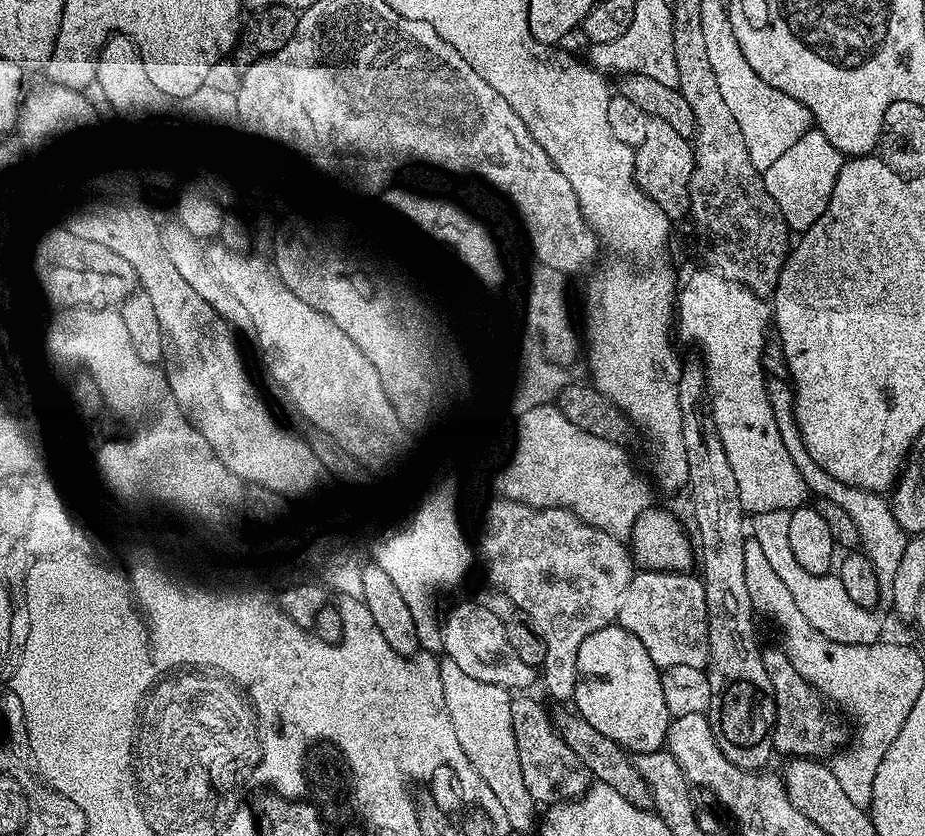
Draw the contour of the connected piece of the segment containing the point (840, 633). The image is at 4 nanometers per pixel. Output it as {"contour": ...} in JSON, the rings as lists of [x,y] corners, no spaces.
{"contour":[[[782,510],[757,512],[750,520],[750,536],[751,539],[758,542],[758,546],[762,546],[762,551],[766,553],[766,558],[769,560],[771,568],[777,572],[778,578],[782,578],[782,582],[786,582],[790,595],[794,597],[794,606],[798,606],[798,610],[802,610],[802,614],[806,614],[806,622],[810,622],[810,626],[814,626],[814,630],[826,634],[826,638],[830,638],[834,642],[839,644],[877,643],[881,639],[881,624],[868,620],[869,611],[857,607],[847,594],[846,586],[842,585],[839,575],[819,576],[810,574],[806,570],[802,570],[802,566],[798,566],[798,562],[794,558],[794,550],[790,550],[788,541],[791,517],[791,512]]]}

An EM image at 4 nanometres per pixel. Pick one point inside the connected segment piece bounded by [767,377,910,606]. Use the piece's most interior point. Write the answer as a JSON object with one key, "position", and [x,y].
{"position":[883,540]}

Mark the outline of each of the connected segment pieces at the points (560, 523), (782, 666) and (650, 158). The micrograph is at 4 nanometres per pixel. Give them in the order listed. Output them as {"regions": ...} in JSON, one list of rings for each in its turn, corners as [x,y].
{"regions":[[[[496,498],[496,501],[484,512],[484,529],[480,532],[478,556],[481,561],[482,559],[485,560],[484,568],[488,571],[489,582],[498,591],[505,592],[508,595],[509,602],[516,607],[513,609],[519,610],[525,616],[529,616],[534,622],[538,634],[542,634],[542,642],[546,642],[546,658],[542,665],[542,684],[544,680],[545,690],[556,699],[556,702],[571,701],[576,694],[576,682],[580,679],[580,675],[578,674],[578,646],[582,646],[582,642],[586,642],[586,638],[590,638],[590,634],[602,630],[608,624],[617,623],[620,615],[620,607],[622,606],[622,598],[626,598],[626,590],[632,581],[634,561],[631,551],[626,547],[625,541],[616,540],[610,534],[606,534],[602,530],[598,530],[594,526],[582,522],[568,508],[531,508],[513,500]]],[[[765,647],[763,654],[764,664],[770,674],[770,686],[774,686],[776,695],[776,725],[772,731],[773,749],[779,755],[781,752],[784,758],[828,758],[841,751],[850,740],[849,721],[839,711],[829,707],[816,688],[810,682],[806,682],[806,678],[802,678],[798,670],[794,670],[783,647]]],[[[650,119],[646,139],[634,149],[636,184],[670,218],[687,217],[690,212],[690,180],[696,165],[693,145],[670,122]]]]}

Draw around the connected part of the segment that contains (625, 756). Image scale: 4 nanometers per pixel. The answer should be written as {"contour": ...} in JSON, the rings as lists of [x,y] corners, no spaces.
{"contour":[[[556,706],[556,709],[553,707],[550,715],[552,724],[562,738],[562,742],[566,742],[566,746],[570,746],[570,750],[574,750],[574,754],[578,754],[582,766],[586,766],[589,777],[593,781],[618,790],[618,794],[622,794],[622,798],[626,798],[626,802],[630,802],[634,806],[652,808],[652,793],[648,790],[648,784],[642,778],[642,774],[638,774],[635,763],[625,749],[610,738],[598,734],[598,730],[594,730],[594,726],[590,726],[590,722],[586,722],[586,718],[582,718],[579,712],[571,707]]]}

